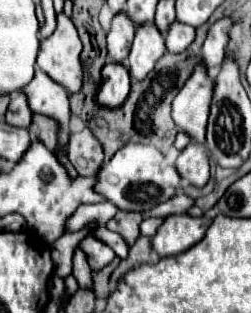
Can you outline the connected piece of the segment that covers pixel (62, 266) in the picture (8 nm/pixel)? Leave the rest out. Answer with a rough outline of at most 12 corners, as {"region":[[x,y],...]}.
{"region":[[97,225],[65,233],[51,245],[54,274],[72,274],[74,249]]}

